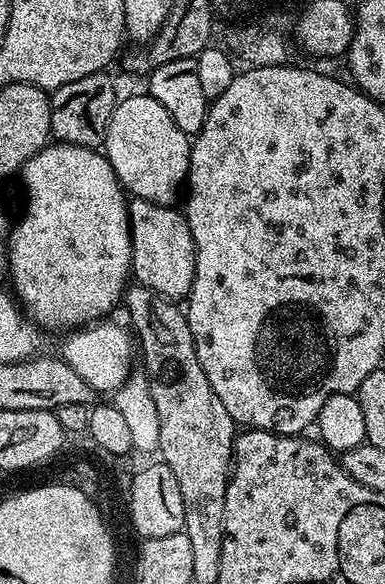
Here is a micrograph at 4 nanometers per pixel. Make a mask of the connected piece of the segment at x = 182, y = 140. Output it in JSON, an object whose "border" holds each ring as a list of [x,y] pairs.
{"border":[[[136,93],[133,97],[117,100],[116,109],[108,124],[108,134],[104,137],[102,152],[107,157],[110,167],[114,167],[114,175],[120,181],[120,188],[131,194],[132,197],[141,197],[150,203],[172,205],[175,197],[181,196],[188,180],[188,164],[190,163],[189,134],[178,131],[178,123],[170,119],[170,114],[158,99]]]}

